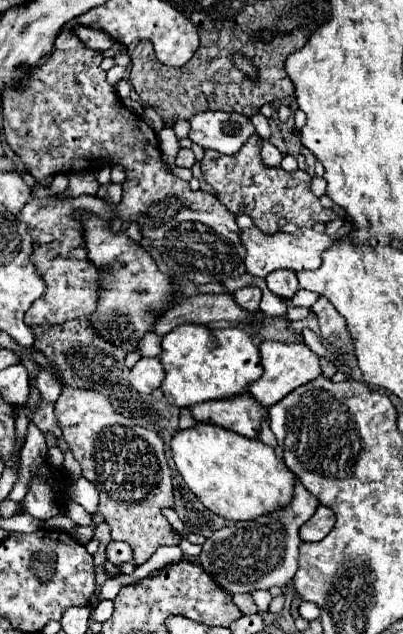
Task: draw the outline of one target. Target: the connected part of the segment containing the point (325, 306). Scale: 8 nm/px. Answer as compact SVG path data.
M320 297L310 307L310 311L318 317L322 337L326 337L326 343L332 349L340 349L342 353L354 353L350 333L346 333L346 323L342 321L342 317L338 317L334 305L330 305L324 297Z

